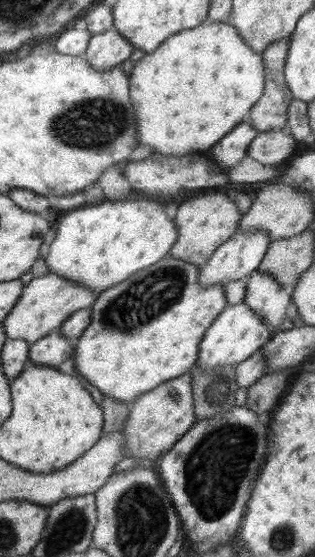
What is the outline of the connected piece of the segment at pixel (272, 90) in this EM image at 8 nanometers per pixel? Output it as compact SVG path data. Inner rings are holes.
M289 38L280 39L262 54L265 89L247 116L248 123L256 131L282 129L286 125L289 103L293 98L284 76L289 47Z

